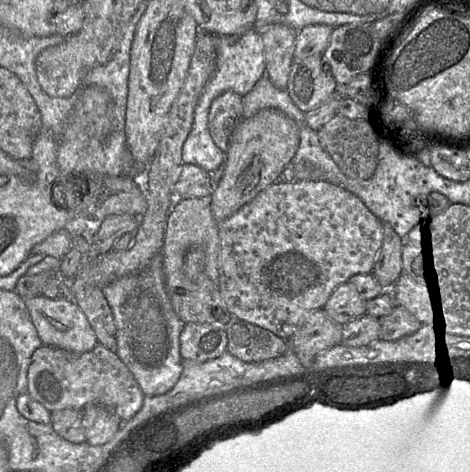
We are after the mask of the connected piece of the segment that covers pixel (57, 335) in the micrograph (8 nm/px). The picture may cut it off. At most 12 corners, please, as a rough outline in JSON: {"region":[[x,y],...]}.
{"region":[[75,301],[24,302],[43,344],[74,353],[98,343]]}

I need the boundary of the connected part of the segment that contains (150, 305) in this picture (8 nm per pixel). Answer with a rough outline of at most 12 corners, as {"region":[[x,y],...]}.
{"region":[[163,256],[102,288],[144,395],[183,370]]}

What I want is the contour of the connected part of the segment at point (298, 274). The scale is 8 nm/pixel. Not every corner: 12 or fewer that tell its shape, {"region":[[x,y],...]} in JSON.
{"region":[[325,180],[218,223],[232,317],[289,341],[372,272],[383,222]]}

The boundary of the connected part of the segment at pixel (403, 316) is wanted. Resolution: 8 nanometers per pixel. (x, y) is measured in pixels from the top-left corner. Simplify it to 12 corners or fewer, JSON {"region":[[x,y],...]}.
{"region":[[396,305],[378,318],[381,340],[415,332],[421,323]]}

